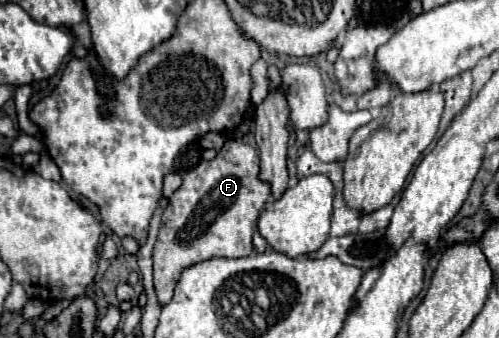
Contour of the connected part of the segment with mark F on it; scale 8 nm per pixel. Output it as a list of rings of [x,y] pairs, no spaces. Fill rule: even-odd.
[[[227,140],[217,156],[183,176],[181,188],[169,198],[153,248],[153,282],[161,306],[171,302],[183,268],[213,258],[243,258],[253,252],[251,236],[261,208],[271,198],[269,182],[259,178],[259,154],[253,146]]]

